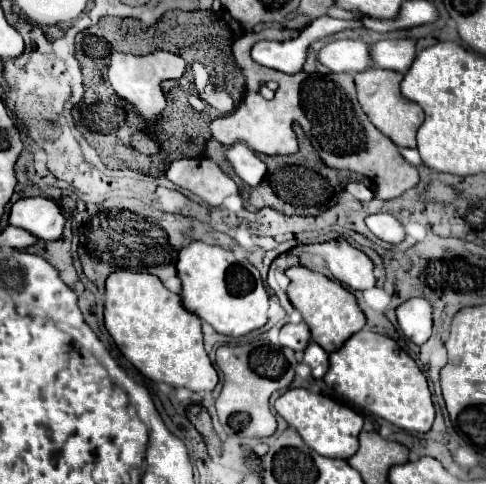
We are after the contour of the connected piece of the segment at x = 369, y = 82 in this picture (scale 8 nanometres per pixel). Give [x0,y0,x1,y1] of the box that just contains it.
[354,67,424,147]

